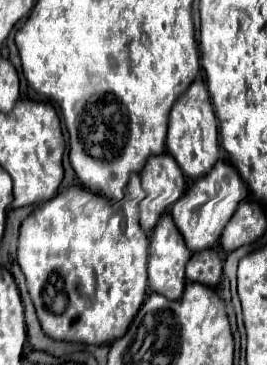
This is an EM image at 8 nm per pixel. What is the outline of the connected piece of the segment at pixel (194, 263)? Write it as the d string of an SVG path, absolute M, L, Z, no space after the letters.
M207 249L203 253L193 253L187 263L187 281L215 287L223 275L223 259L217 249Z

